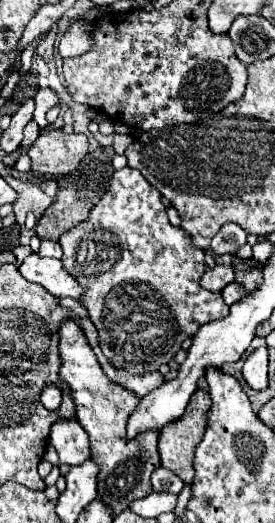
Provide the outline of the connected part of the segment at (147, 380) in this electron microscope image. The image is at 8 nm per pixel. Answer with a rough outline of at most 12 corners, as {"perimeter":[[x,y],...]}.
{"perimeter":[[119,370],[117,384],[143,398],[163,384],[161,372],[129,374]]}

